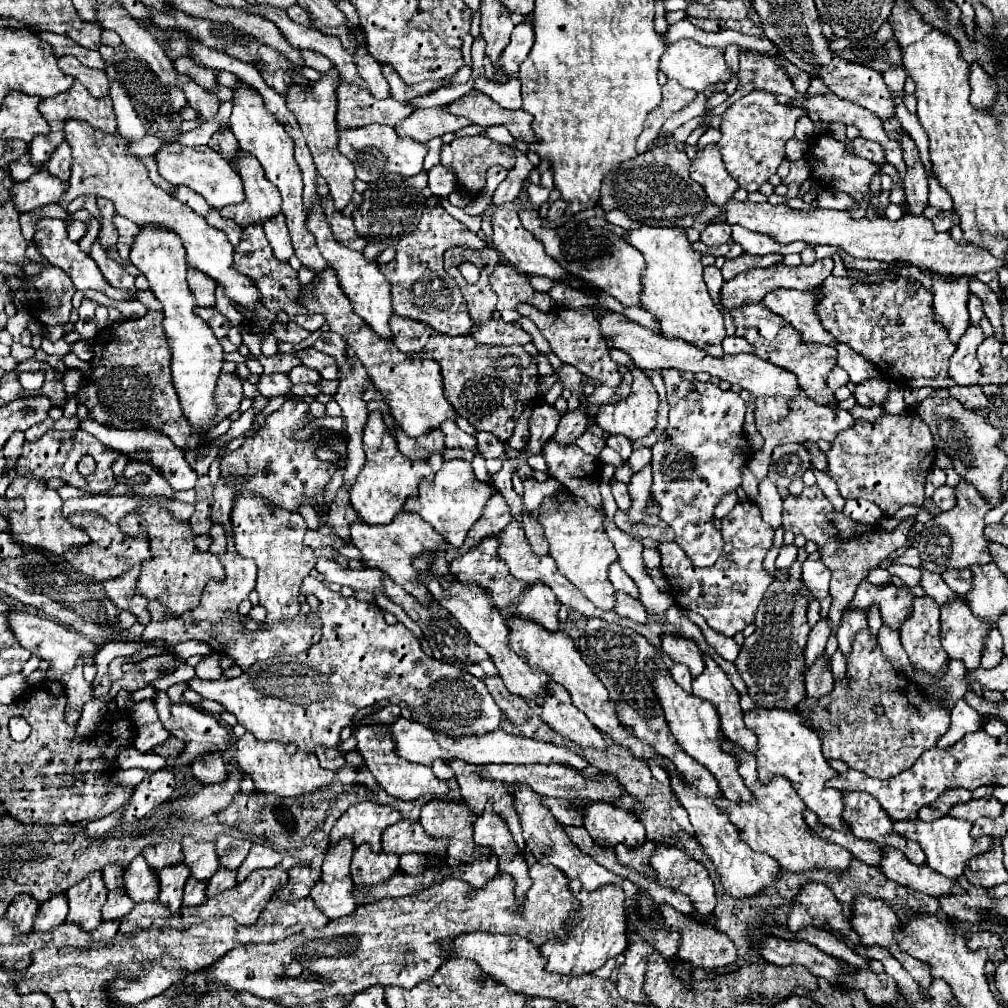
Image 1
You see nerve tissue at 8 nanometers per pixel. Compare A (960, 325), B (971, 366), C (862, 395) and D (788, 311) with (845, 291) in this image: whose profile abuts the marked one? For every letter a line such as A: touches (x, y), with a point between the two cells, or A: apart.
A: touches (939, 324)
B: touches (948, 366)
C: touches (886, 378)
D: touches (821, 322)

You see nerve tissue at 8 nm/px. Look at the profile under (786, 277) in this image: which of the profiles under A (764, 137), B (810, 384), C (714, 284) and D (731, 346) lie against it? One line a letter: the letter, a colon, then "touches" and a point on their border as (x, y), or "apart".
A: apart
B: touches (746, 304)
C: touches (718, 293)
D: apart

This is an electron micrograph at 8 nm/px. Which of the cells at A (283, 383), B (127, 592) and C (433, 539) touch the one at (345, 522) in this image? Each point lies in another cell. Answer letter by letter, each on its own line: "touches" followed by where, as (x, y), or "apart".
A: apart
B: apart
C: touches (350, 528)

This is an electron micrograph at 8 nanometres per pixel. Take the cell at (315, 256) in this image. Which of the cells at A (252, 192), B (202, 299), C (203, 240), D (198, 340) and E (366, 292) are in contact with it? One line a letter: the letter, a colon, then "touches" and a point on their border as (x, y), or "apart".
A: touches (266, 176)
B: apart
C: apart
D: apart
E: touches (314, 241)

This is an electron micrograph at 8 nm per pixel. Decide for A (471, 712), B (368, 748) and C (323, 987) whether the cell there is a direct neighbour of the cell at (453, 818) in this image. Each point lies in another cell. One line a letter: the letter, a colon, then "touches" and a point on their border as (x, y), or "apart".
A: apart
B: touches (436, 798)
C: touches (469, 887)

